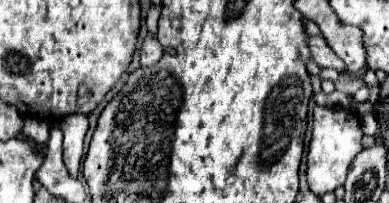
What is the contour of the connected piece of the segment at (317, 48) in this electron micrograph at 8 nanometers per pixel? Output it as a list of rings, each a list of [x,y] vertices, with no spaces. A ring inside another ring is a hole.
[[[312,36],[308,40],[310,44],[310,50],[312,50],[312,56],[314,56],[314,62],[320,66],[320,68],[334,68],[338,72],[344,72],[346,66],[344,62],[332,52],[332,48],[328,46],[328,42],[322,38],[322,36]]]

